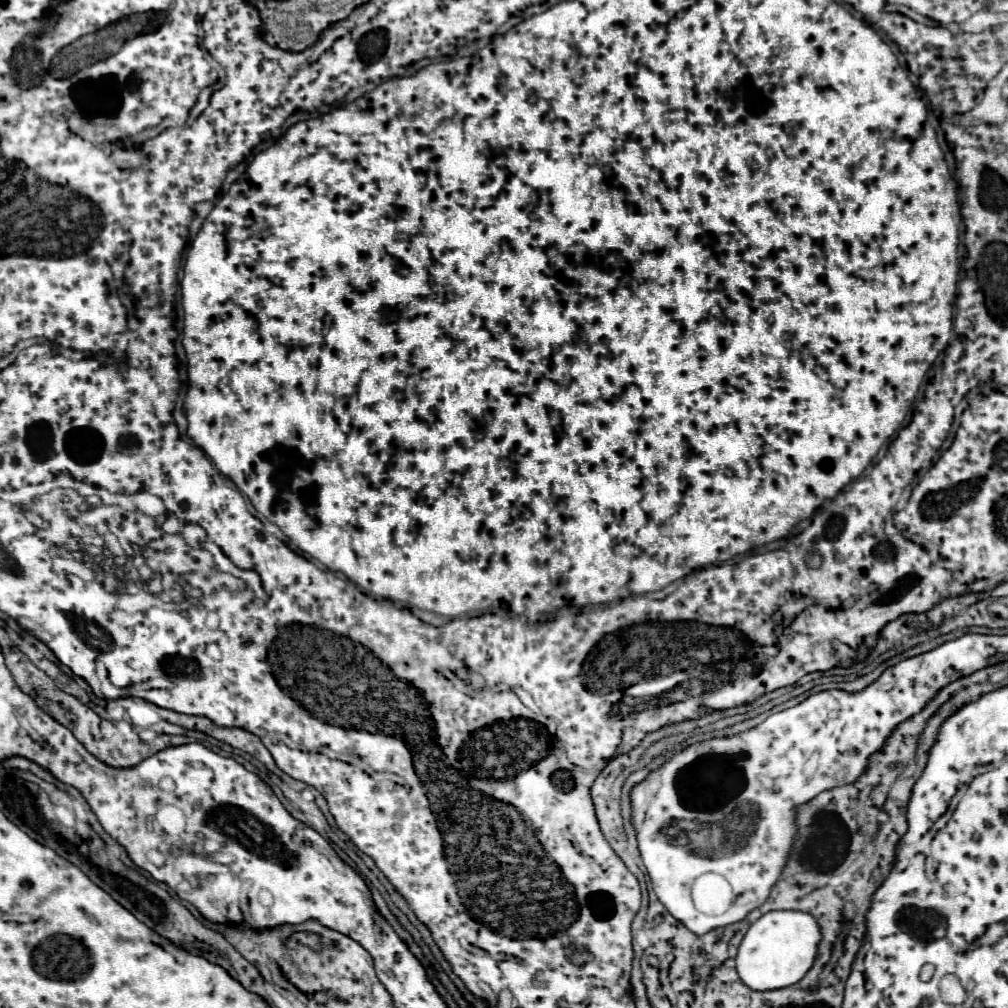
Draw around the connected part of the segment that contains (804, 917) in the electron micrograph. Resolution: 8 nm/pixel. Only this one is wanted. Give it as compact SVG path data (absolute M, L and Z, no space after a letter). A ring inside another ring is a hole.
M768 911L750 925L738 947L738 975L742 983L754 991L774 991L790 987L798 983L812 967L820 939L822 933L812 915L802 911Z

